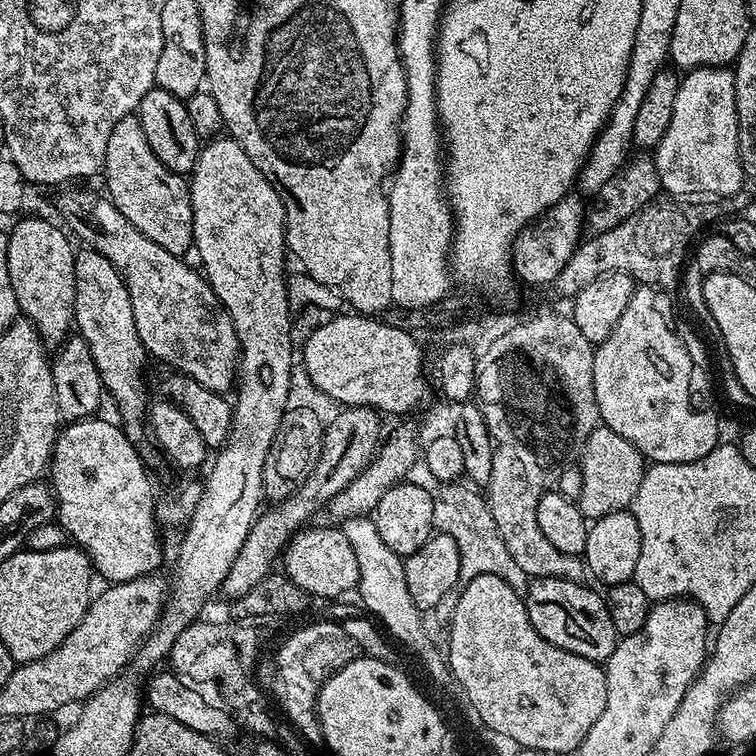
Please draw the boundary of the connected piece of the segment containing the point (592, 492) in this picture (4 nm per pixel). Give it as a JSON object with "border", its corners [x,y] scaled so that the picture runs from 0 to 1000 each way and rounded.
{"border":[[[790,563],[774,579],[770,589],[772,604],[765,608],[770,622],[770,653],[765,671],[772,687],[784,690],[808,677],[827,675],[835,668],[839,653],[844,653],[844,643],[849,643],[849,632],[854,610],[845,595],[823,574],[812,574],[812,569]]]}

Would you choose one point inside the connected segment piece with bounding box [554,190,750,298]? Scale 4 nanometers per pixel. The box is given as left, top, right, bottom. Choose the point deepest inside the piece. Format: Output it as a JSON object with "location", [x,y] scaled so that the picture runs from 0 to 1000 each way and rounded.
{"location":[860,325]}

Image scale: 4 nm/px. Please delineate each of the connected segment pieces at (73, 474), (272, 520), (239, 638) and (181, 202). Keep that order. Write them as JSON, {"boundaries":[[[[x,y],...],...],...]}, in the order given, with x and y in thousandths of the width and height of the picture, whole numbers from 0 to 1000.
{"boundaries":[[[[134,553],[97,556],[81,565],[66,610],[66,644],[74,659],[77,692],[122,739],[122,750],[139,762],[139,769],[160,772],[177,765],[200,762],[212,746],[212,704],[206,687],[206,661],[196,624],[185,610],[181,589],[157,560]]],[[[481,536],[460,537],[450,542],[439,556],[430,562],[427,577],[427,598],[417,622],[411,624],[397,648],[392,649],[384,659],[366,663],[362,668],[353,671],[340,683],[331,706],[327,708],[316,729],[315,738],[304,751],[304,758],[296,766],[295,784],[302,786],[303,792],[320,790],[327,782],[354,762],[360,755],[360,742],[366,742],[377,722],[399,697],[403,697],[415,680],[423,679],[433,671],[447,652],[458,646],[483,623],[491,614],[493,604],[501,597],[505,585],[505,569],[503,563],[504,552],[492,540]]],[[[261,823],[241,833],[228,856],[226,888],[239,897],[247,897],[259,907],[286,905],[291,914],[290,925],[304,938],[316,962],[319,958],[345,980],[364,980],[365,952],[354,947],[354,926],[349,922],[348,913],[339,906],[339,872],[344,868],[344,836],[339,831],[343,829],[333,823],[300,824]]],[[[176,151],[161,156],[151,167],[151,177],[146,177],[146,188],[140,188],[135,239],[143,250],[140,258],[148,271],[198,320],[209,320],[214,331],[225,331],[225,336],[242,340],[243,332],[255,327],[254,321],[254,255],[251,243],[239,229],[226,228],[214,214],[209,214],[209,204],[198,198],[198,188],[193,188],[193,177],[188,177],[188,161],[184,152]]]]}

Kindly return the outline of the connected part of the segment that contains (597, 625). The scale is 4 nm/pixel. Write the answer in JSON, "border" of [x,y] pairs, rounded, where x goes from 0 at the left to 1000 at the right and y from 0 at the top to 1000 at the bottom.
{"border":[[[708,763],[696,779],[698,811],[706,833],[722,849],[776,873],[798,876],[815,858],[817,837],[807,817],[803,792],[775,774],[765,767]]]}

